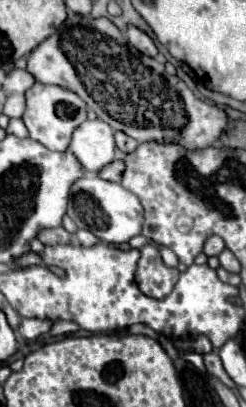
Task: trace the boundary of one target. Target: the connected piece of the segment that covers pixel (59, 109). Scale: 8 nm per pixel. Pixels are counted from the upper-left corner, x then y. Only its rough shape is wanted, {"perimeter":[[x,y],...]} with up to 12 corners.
{"perimeter":[[35,82],[23,122],[29,136],[65,152],[87,120],[75,92]]}

